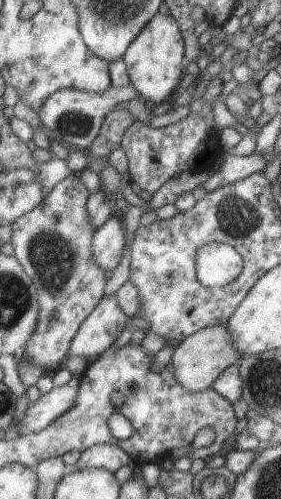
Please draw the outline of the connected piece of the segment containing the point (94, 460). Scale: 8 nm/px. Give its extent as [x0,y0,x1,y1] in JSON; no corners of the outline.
[71,444,130,473]

